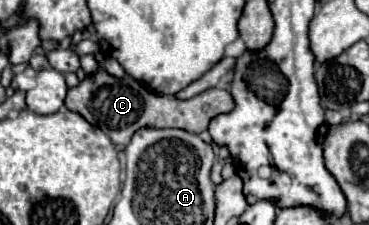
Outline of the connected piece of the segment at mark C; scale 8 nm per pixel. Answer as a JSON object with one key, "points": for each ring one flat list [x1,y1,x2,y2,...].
{"points":[[100,69,88,75,84,81,80,81,80,85,68,89,66,107,74,113,80,113,94,127,100,127,112,139,114,145,128,145,132,135,144,127,152,127,152,129,176,127,176,129,200,133,208,127,210,119,214,119,220,113,232,111,234,101,232,95,220,87,206,89,204,93,186,101,176,99,174,95,156,95,130,75,116,79,108,75,104,69]]}

